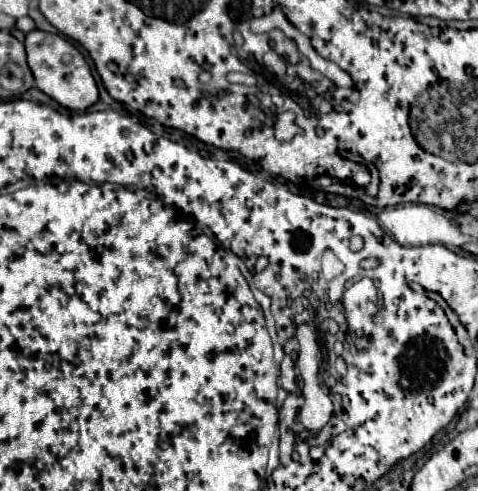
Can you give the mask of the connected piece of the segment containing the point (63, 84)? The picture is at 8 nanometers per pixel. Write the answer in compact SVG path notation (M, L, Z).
M33 30L25 36L25 50L27 50L27 64L33 72L35 86L53 98L57 104L69 110L87 110L91 104L99 100L99 90L93 80L91 68L85 62L83 54L63 36L49 34L43 30Z

